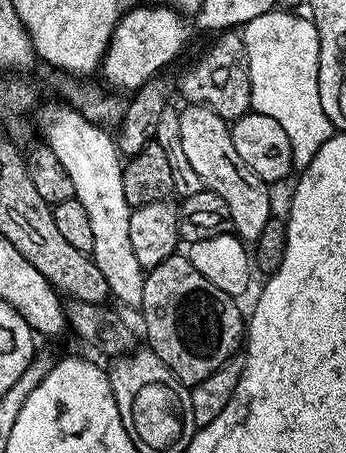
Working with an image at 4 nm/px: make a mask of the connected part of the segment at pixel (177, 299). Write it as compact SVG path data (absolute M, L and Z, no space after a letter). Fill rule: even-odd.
M173 255L162 259L158 267L147 270L138 313L144 316L147 348L166 363L176 378L189 387L202 383L226 359L241 348L246 333L246 317L240 314L237 298L218 291L206 275L201 275L187 256Z

